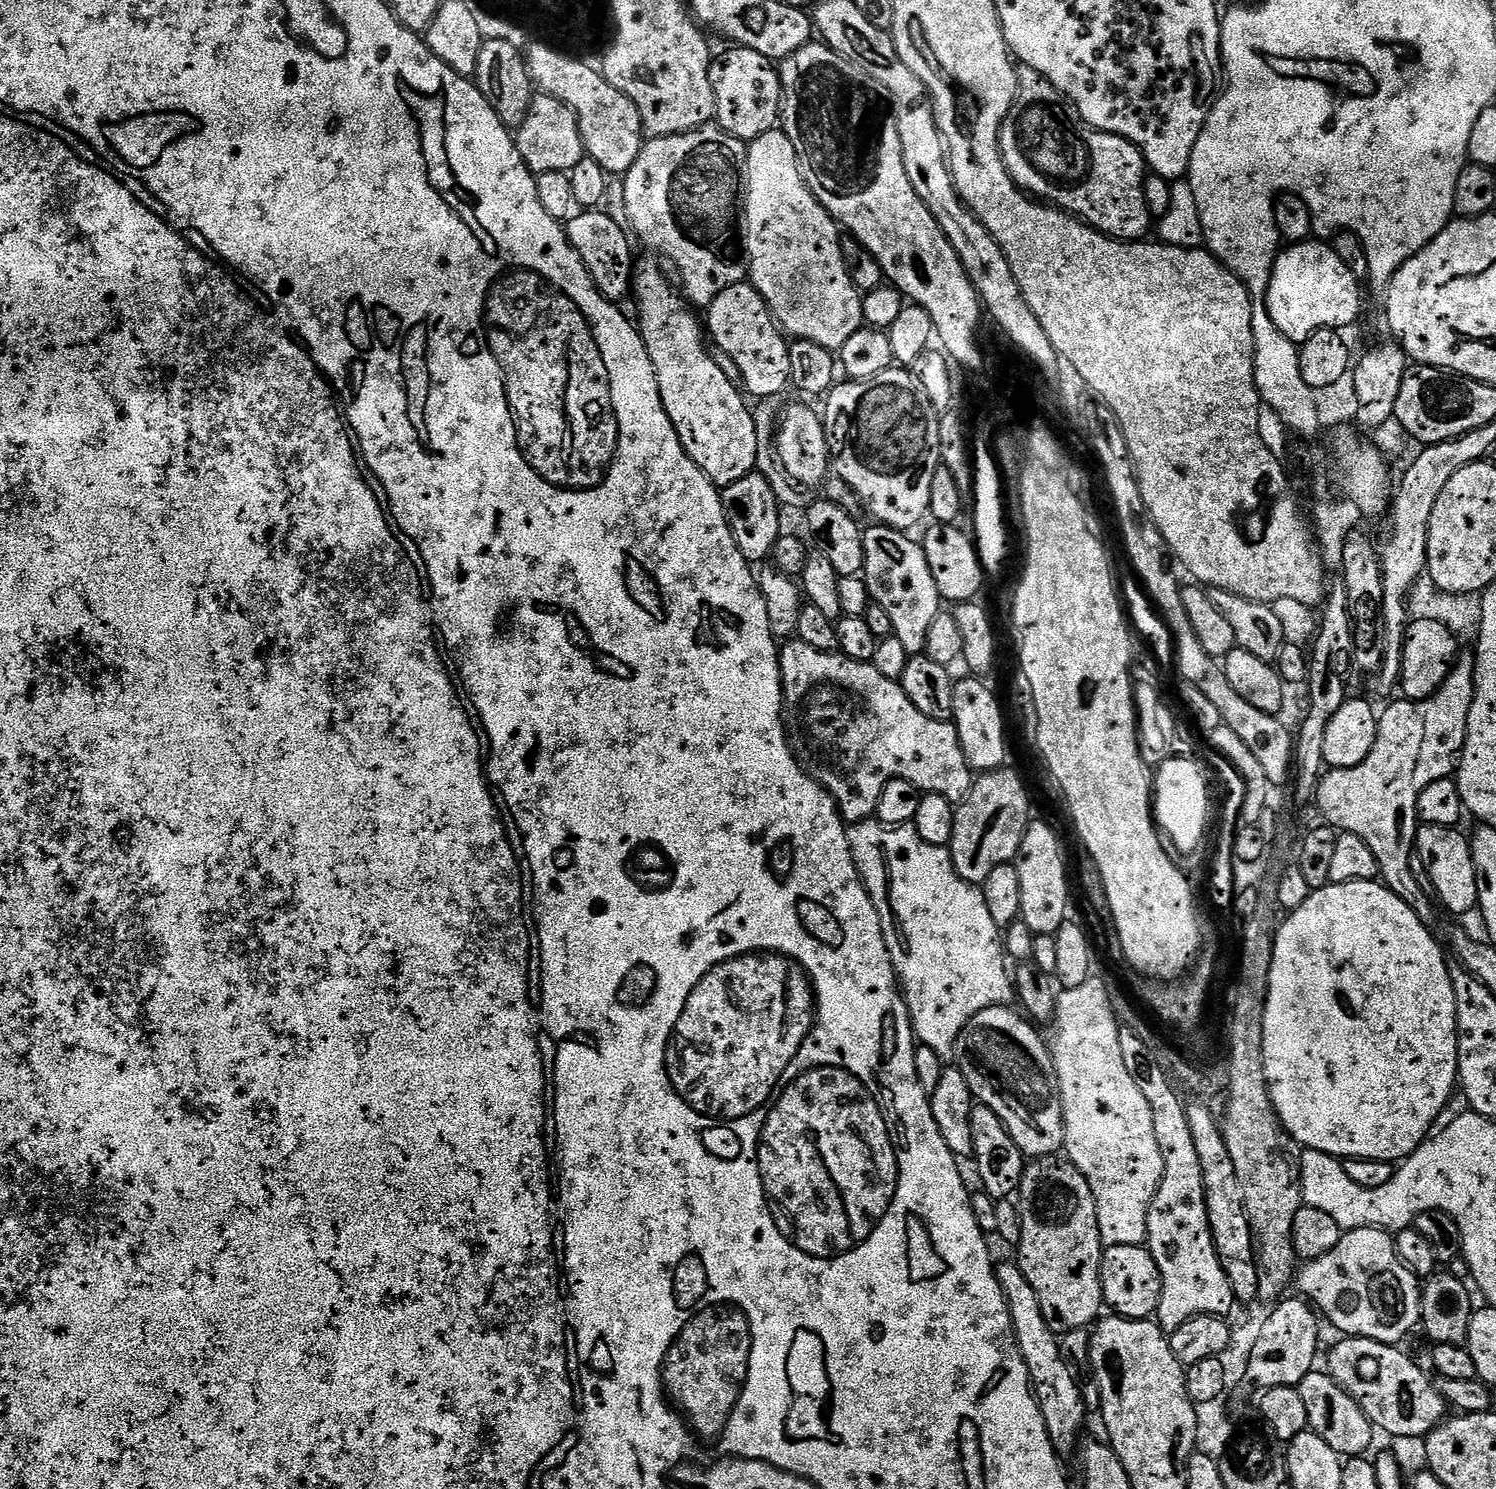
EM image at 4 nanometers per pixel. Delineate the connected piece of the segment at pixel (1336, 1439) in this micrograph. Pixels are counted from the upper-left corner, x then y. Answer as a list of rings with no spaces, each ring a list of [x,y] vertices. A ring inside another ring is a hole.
[[[1324,1370],[1308,1372],[1298,1387],[1302,1403],[1306,1405],[1309,1429],[1316,1432],[1318,1438],[1322,1438],[1322,1442],[1326,1442],[1326,1446],[1330,1446],[1330,1450],[1334,1450],[1340,1457],[1363,1457],[1367,1453],[1364,1451],[1372,1444],[1374,1425],[1366,1418],[1362,1406],[1358,1406],[1358,1402],[1354,1402],[1354,1398],[1350,1398],[1350,1394],[1342,1390],[1342,1386],[1338,1386],[1338,1382],[1334,1382],[1334,1378]]]

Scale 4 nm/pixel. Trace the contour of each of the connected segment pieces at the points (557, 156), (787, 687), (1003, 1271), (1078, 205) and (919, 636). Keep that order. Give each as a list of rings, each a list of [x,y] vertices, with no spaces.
[[[533,95],[528,103],[524,121],[521,122],[514,139],[516,149],[522,154],[526,166],[533,174],[550,170],[569,173],[586,155],[583,136],[575,114],[553,96]]]
[[[792,638],[788,645],[783,645],[780,648],[780,675],[784,678],[784,716],[786,717],[786,731],[792,745],[792,751],[808,775],[814,777],[834,797],[836,807],[840,809],[840,815],[849,825],[855,826],[875,817],[878,798],[882,794],[886,782],[891,780],[914,782],[914,786],[918,786],[921,793],[942,794],[946,799],[953,802],[967,800],[968,792],[972,789],[974,772],[973,769],[969,768],[966,758],[962,754],[962,746],[956,733],[955,724],[946,720],[926,718],[926,714],[922,714],[922,710],[918,710],[918,706],[914,706],[910,702],[910,698],[906,698],[906,694],[900,689],[899,683],[878,674],[878,670],[873,664],[863,664],[854,658],[846,658],[844,655],[834,652],[819,652],[814,650],[814,646],[806,646],[806,642],[802,642],[799,638]]]
[[[997,1263],[995,1269],[998,1282],[1002,1286],[1002,1294],[1010,1310],[1012,1329],[1022,1358],[1026,1362],[1028,1379],[1032,1381],[1032,1390],[1042,1410],[1046,1430],[1050,1434],[1050,1442],[1061,1457],[1067,1458],[1072,1451],[1073,1453],[1077,1451],[1081,1443],[1080,1435],[1084,1432],[1086,1409],[1080,1393],[1080,1380],[1076,1373],[1070,1370],[1066,1358],[1062,1358],[1058,1333],[1050,1330],[1046,1318],[1042,1318],[1042,1306],[1038,1306],[1038,1294],[1034,1294],[1034,1286],[1026,1282],[1026,1274],[1022,1274],[1019,1263]]]
[[[1017,67],[1016,97],[1000,127],[1000,159],[1021,192],[1027,192],[1029,196],[1091,224],[1096,231],[1114,240],[1140,242],[1147,237],[1144,235],[1148,227],[1151,224],[1153,227],[1154,220],[1148,214],[1144,197],[1144,155],[1126,138],[1099,132],[1080,119],[1080,111],[1033,68]]]
[[[870,526],[864,528],[864,571],[862,573],[869,597],[890,617],[894,626],[892,635],[902,642],[902,647],[909,656],[919,656],[926,646],[926,633],[934,618],[942,611],[942,601],[938,594],[938,586],[934,586],[934,574],[930,574],[930,562],[926,562],[926,554],[919,543],[912,540],[911,535],[901,529],[887,526]]]

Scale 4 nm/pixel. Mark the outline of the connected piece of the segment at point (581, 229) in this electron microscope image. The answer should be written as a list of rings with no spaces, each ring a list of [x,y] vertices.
[[[581,210],[576,217],[567,221],[566,231],[568,241],[574,246],[574,250],[582,258],[590,278],[595,282],[596,289],[613,302],[623,301],[623,296],[629,295],[632,287],[632,269],[634,267],[634,255],[632,256],[632,244],[625,225],[615,220],[612,216],[600,212],[604,210]]]

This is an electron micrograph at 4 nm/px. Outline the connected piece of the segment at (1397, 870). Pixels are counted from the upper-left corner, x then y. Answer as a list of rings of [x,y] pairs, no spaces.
[[[1461,651],[1452,673],[1430,698],[1397,698],[1385,712],[1379,713],[1374,750],[1370,750],[1361,764],[1325,771],[1317,786],[1314,804],[1328,819],[1325,821],[1340,832],[1362,838],[1366,846],[1374,850],[1380,867],[1379,879],[1384,887],[1398,894],[1398,898],[1425,922],[1435,918],[1437,905],[1429,889],[1423,888],[1418,878],[1414,878],[1412,869],[1418,794],[1422,794],[1430,782],[1447,780],[1455,773],[1458,757],[1464,751],[1475,689],[1476,657],[1471,651]]]

